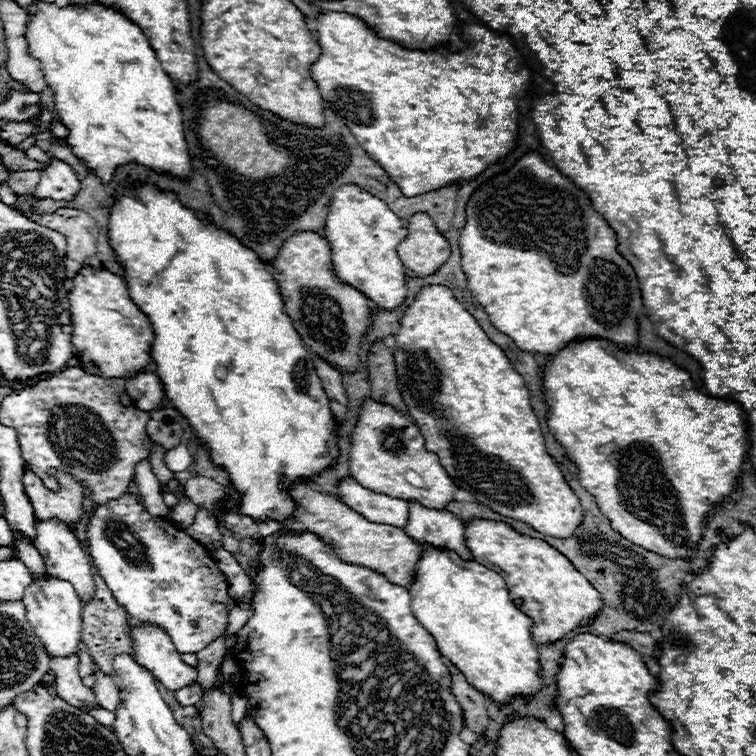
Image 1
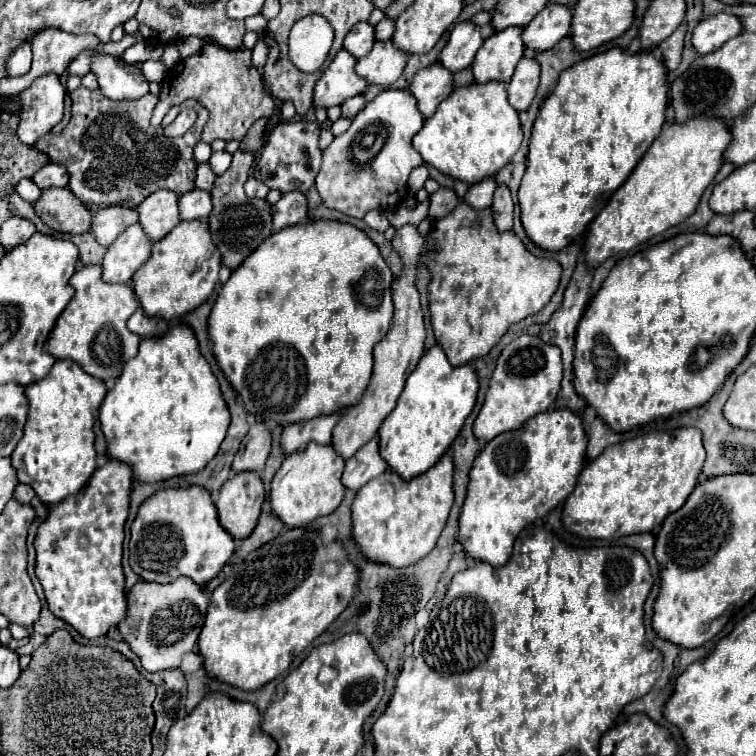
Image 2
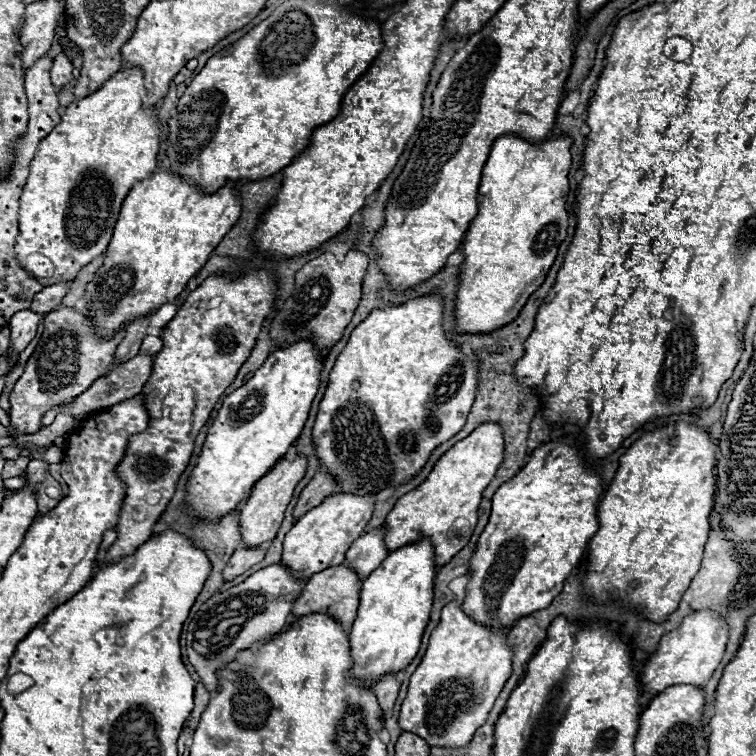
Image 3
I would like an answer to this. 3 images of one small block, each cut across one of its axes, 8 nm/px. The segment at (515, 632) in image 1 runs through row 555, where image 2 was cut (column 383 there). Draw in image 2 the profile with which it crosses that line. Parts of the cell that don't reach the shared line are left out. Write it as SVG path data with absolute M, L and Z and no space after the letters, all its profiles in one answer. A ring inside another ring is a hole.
M440 344L428 348L408 376L398 406L386 416L378 430L380 454L388 462L388 468L402 478L414 478L432 468L462 430L464 420L476 404L476 394L478 374L470 364L452 366Z

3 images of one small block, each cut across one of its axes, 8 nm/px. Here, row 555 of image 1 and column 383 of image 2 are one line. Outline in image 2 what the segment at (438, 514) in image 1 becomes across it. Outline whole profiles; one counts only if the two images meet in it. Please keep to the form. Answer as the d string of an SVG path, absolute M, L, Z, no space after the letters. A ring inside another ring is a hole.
M374 436L370 442L366 442L352 458L346 460L344 468L344 486L352 490L360 490L366 482L380 476L388 468L386 460L380 456L380 444L378 436Z

